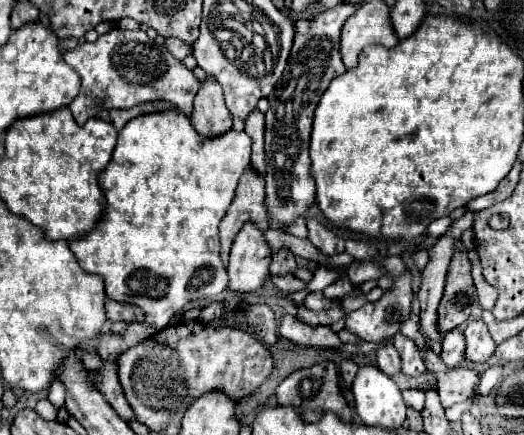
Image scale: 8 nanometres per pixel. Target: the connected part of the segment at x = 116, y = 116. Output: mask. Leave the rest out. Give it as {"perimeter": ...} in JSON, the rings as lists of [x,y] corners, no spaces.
{"perimeter":[[[142,103],[142,105],[136,105],[132,109],[122,109],[122,111],[114,109],[114,111],[110,111],[110,121],[116,127],[116,131],[120,131],[130,119],[134,119],[138,115],[144,115],[144,113],[152,113],[152,111],[154,111],[152,103]]]}

